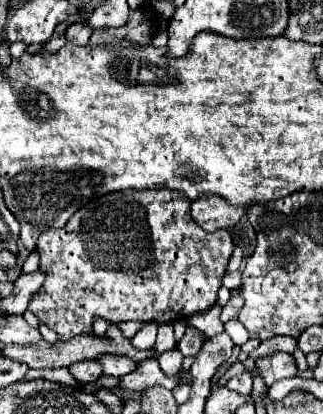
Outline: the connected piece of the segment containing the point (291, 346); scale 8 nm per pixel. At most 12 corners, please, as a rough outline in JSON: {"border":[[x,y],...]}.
{"border":[[272,337],[264,341],[256,355],[270,355],[276,351],[294,353],[298,349],[298,341],[290,337]]}

